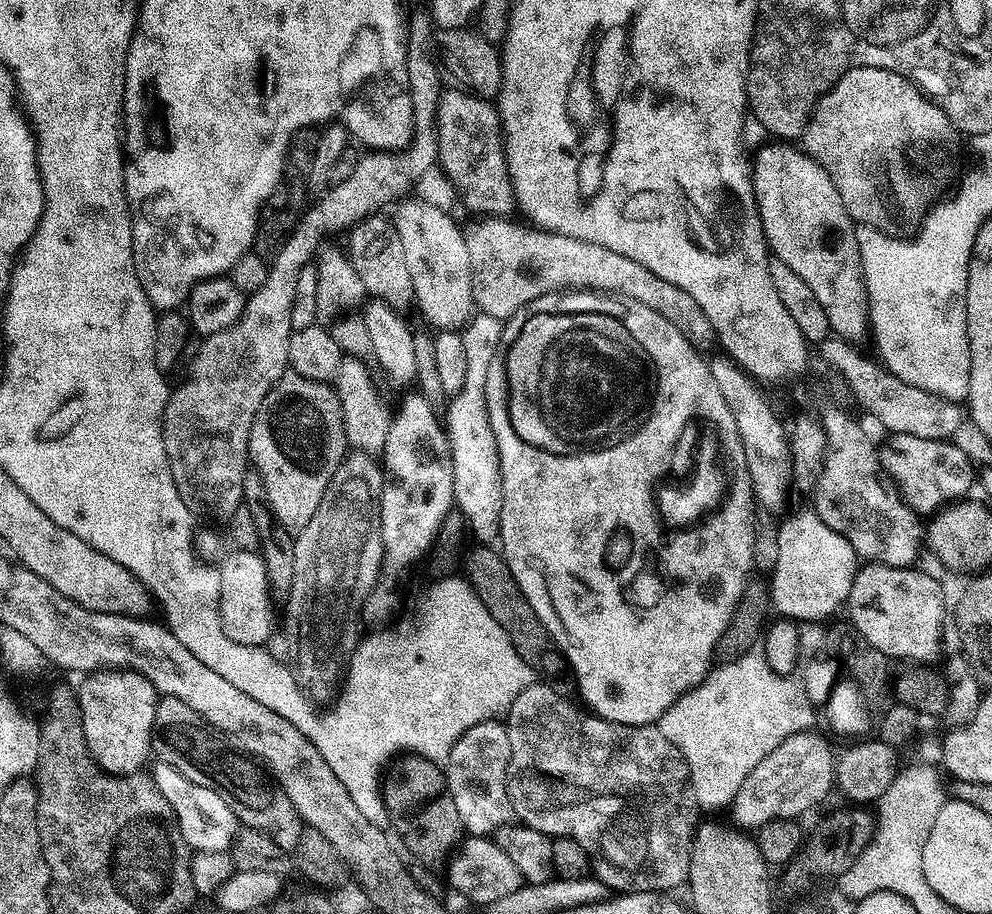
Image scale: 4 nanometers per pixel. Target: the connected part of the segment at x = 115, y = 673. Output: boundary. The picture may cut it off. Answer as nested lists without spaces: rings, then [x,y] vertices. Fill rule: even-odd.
[[[129,670],[93,671],[78,688],[84,741],[100,771],[110,776],[139,773],[152,752],[152,727],[158,693],[142,673]]]

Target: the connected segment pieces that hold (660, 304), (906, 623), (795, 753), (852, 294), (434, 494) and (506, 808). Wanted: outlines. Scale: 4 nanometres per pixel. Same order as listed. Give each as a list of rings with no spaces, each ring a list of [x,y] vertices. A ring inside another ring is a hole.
[[[476,218],[469,228],[463,229],[466,242],[466,258],[470,258],[470,274],[472,275],[472,302],[483,315],[493,316],[502,322],[522,310],[534,298],[542,298],[551,292],[561,293],[565,290],[583,290],[586,292],[598,292],[607,294],[625,301],[640,304],[661,314],[684,336],[698,348],[703,348],[712,331],[708,319],[702,314],[701,307],[684,290],[680,290],[673,283],[658,278],[656,274],[647,270],[638,262],[632,262],[622,254],[614,254],[614,250],[606,250],[606,246],[594,246],[590,242],[575,240],[569,236],[554,234],[553,232],[541,232],[535,226],[527,223],[511,224],[508,218]]]
[[[868,562],[863,565],[857,571],[852,585],[850,586],[850,592],[846,601],[846,613],[852,619],[851,627],[855,631],[860,633],[862,638],[866,638],[866,642],[870,642],[870,646],[874,646],[881,652],[883,656],[889,658],[895,658],[897,656],[900,660],[906,660],[904,662],[915,662],[917,665],[931,665],[940,656],[940,639],[944,636],[944,592],[940,589],[940,584],[932,576],[927,576],[924,572],[915,572],[915,567],[909,566],[907,568],[891,568],[885,564],[878,564],[875,562]]]
[[[807,731],[791,735],[754,766],[730,805],[731,823],[737,829],[752,832],[772,820],[798,818],[820,803],[833,789],[834,754],[827,742],[814,733]]]
[[[772,142],[751,161],[752,189],[756,195],[756,205],[760,211],[760,221],[764,239],[768,241],[771,255],[786,262],[814,294],[818,306],[826,314],[828,327],[841,340],[858,342],[870,332],[868,314],[868,291],[864,289],[864,271],[860,268],[860,255],[856,241],[854,222],[842,206],[838,192],[829,175],[819,163],[799,147],[787,148],[787,143]]]
[[[419,394],[408,396],[394,412],[388,426],[382,459],[383,467],[393,480],[383,485],[380,494],[380,533],[384,547],[384,562],[379,580],[366,605],[367,619],[384,620],[396,604],[396,579],[411,564],[433,551],[443,519],[454,508],[454,478],[452,453],[448,451],[448,437],[434,420],[434,410]]]
[[[499,719],[470,726],[454,742],[446,761],[446,792],[457,807],[461,826],[468,836],[491,837],[498,829],[513,823],[514,813],[508,797],[509,762],[508,729]]]

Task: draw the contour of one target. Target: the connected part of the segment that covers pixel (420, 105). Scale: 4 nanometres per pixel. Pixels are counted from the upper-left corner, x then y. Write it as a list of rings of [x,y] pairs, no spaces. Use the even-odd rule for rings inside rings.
[[[418,14],[413,19],[409,19],[406,28],[406,39],[408,41],[408,56],[407,62],[404,67],[404,74],[406,74],[406,87],[411,94],[412,104],[412,118],[418,125],[415,127],[414,134],[416,137],[416,145],[403,150],[370,150],[363,153],[364,156],[360,157],[353,163],[351,174],[342,182],[335,183],[320,200],[320,228],[324,232],[332,234],[336,232],[343,233],[351,229],[358,221],[364,220],[365,217],[375,215],[384,206],[393,205],[402,197],[405,197],[407,192],[416,182],[420,179],[432,166],[435,167],[437,150],[437,132],[436,132],[436,110],[437,99],[441,94],[442,85],[440,85],[440,78],[438,70],[430,56],[430,46],[434,40],[434,26],[429,15]]]

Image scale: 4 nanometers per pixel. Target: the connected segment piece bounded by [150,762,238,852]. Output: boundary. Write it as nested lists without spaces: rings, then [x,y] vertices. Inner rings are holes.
[[[163,762],[157,763],[157,768],[150,772],[153,784],[158,786],[162,798],[170,802],[170,806],[176,815],[178,826],[182,830],[182,838],[186,838],[189,848],[205,852],[206,850],[218,850],[227,852],[231,849],[232,841],[236,839],[238,821],[235,814],[214,794],[214,790],[206,790],[206,786],[198,786],[190,782],[174,766]]]

